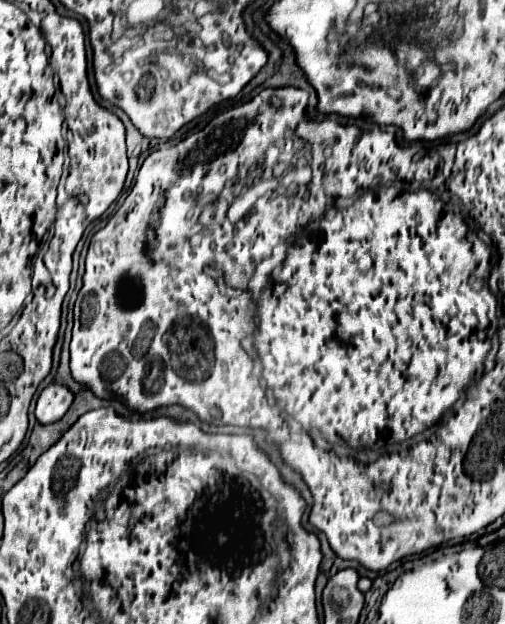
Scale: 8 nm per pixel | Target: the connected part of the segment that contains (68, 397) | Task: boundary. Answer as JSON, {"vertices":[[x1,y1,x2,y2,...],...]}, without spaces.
{"vertices":[[59,383,47,385,37,399,37,407,35,407,37,421,43,425,59,421,67,413,73,399,75,399,75,395,69,387,59,385]]}

